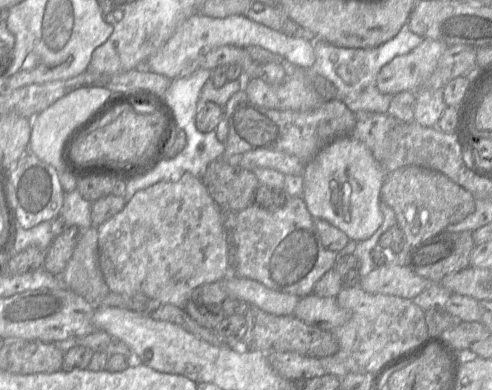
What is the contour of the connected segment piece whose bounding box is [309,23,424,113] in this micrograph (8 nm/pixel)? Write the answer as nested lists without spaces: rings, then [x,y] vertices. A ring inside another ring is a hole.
[[[405,23],[396,36],[373,48],[343,48],[325,40],[311,41],[315,52],[315,62],[309,69],[328,79],[337,89],[337,100],[343,102],[353,113],[387,113],[393,95],[384,94],[378,90],[376,77],[383,66],[395,57],[407,54],[423,40],[424,38],[414,34]]]

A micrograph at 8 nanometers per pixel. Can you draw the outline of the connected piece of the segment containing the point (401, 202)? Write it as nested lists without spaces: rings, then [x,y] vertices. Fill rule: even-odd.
[[[404,166],[386,173],[380,191],[380,201],[393,210],[397,225],[412,248],[444,231],[447,226],[465,219],[475,210],[476,199],[440,172],[424,167]]]

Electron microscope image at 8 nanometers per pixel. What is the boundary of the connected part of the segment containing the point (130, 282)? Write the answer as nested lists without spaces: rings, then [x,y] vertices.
[[[193,175],[158,182],[137,191],[119,213],[96,227],[99,263],[109,292],[125,296],[144,295],[162,305],[183,308],[194,289],[222,282],[230,275],[230,252],[226,238],[229,222],[231,215],[219,208],[201,179]]]

